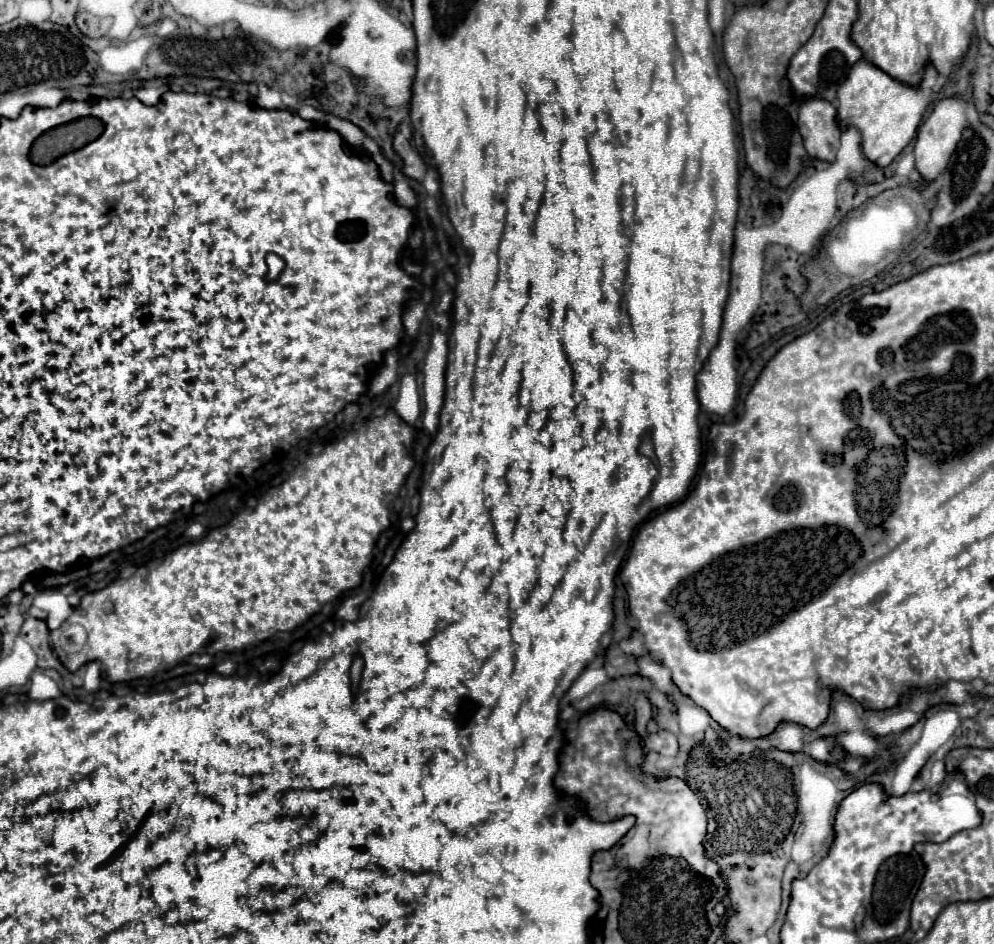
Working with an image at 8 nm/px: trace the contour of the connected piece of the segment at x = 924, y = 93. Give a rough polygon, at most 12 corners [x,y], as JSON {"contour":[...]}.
{"contour":[[859,60],[837,122],[887,168],[915,136],[939,74],[913,88]]}

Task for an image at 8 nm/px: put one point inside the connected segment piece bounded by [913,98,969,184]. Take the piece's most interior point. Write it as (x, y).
(936, 140)

